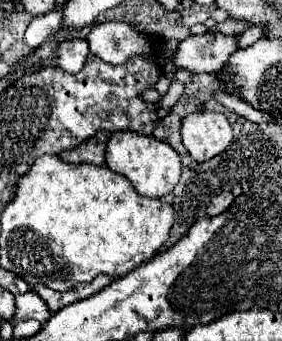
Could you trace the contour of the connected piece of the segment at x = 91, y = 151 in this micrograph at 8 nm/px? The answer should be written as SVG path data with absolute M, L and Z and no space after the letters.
M98 131L92 139L84 141L80 147L72 151L60 153L60 159L70 163L70 165L82 165L82 163L92 163L92 165L104 165L106 159L106 143L108 143L108 133Z

